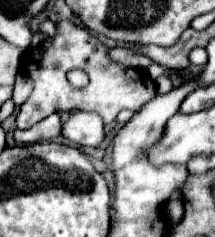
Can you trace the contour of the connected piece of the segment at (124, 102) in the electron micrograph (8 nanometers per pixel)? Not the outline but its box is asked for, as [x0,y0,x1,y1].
[17,19,157,129]

